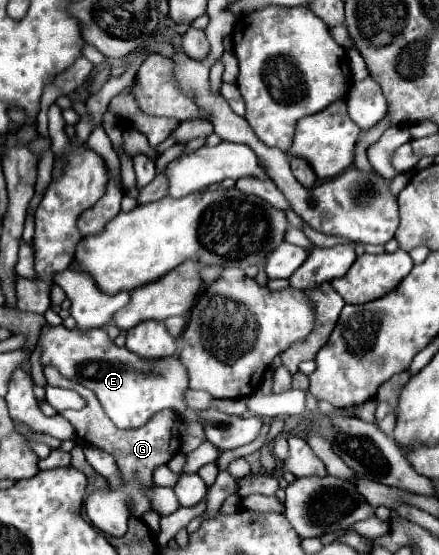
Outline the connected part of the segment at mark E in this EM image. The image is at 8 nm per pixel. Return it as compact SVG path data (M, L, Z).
M43 325L39 333L41 367L55 367L63 377L91 389L101 401L105 413L119 429L135 429L149 421L151 415L163 409L183 413L183 393L187 391L187 371L179 357L167 361L143 361L125 347L117 347L105 329L65 329L63 325Z

